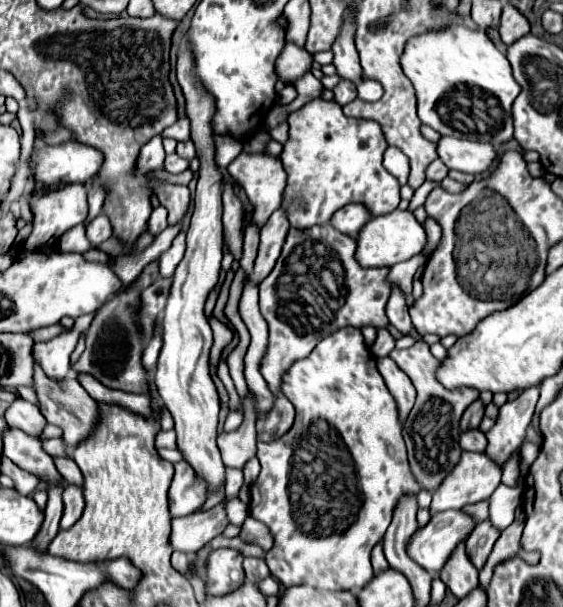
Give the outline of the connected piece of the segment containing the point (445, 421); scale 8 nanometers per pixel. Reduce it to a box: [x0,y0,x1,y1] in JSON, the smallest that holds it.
[390,339,478,493]

